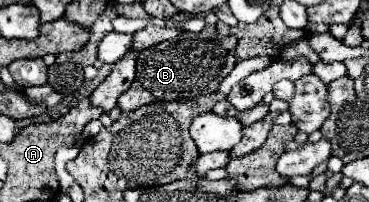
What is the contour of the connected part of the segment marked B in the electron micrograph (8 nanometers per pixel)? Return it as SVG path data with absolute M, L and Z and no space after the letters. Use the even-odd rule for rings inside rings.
M208 25L202 33L182 33L174 41L164 41L158 47L150 47L138 53L136 79L126 93L118 99L122 111L136 111L138 107L154 101L182 101L216 91L224 77L236 67L234 55L236 39L232 35L218 37L216 27Z

